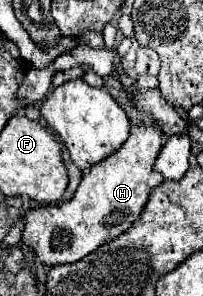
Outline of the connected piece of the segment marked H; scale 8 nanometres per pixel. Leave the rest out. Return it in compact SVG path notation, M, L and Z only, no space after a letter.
M140 123L138 127L132 127L130 137L112 157L100 161L82 175L72 199L26 211L20 245L30 247L42 265L56 267L76 263L106 241L122 235L138 219L150 191L164 181L164 177L152 169L162 145L164 137L154 123Z

